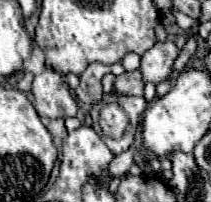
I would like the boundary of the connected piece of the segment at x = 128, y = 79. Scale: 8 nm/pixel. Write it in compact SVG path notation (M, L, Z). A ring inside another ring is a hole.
M139 71L123 73L115 79L115 89L123 95L143 95L143 87L145 87L145 83L141 81Z

